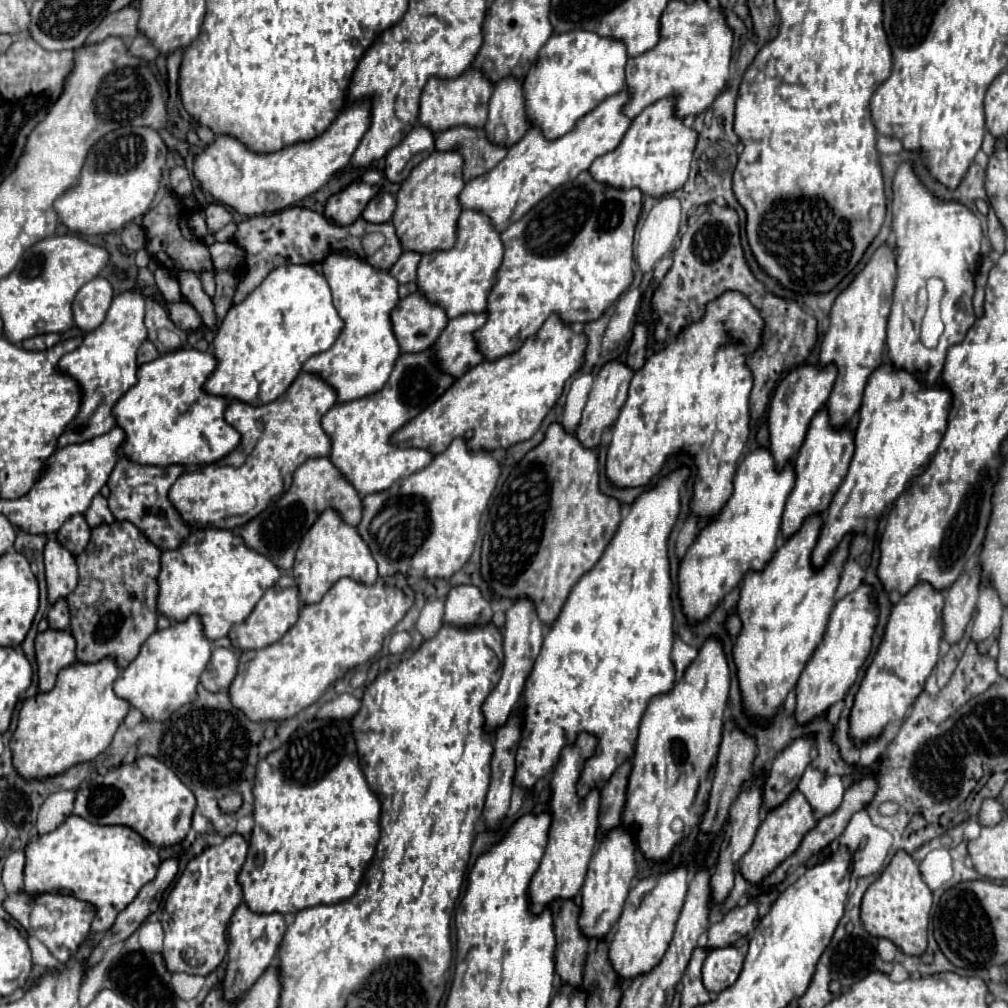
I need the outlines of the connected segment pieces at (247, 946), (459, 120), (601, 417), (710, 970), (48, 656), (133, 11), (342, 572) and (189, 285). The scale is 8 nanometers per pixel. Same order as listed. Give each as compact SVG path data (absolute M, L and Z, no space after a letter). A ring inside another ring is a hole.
M244 903L234 911L228 925L228 967L222 979L222 999L236 1003L240 997L258 981L258 977L274 963L278 945L284 937L284 917L280 913L258 915L252 913Z
M470 67L456 79L440 79L430 77L420 99L420 123L434 133L444 131L448 127L484 127L488 119L488 101L494 91L494 83L486 79L478 69Z
M616 361L606 363L600 369L600 373L598 373L598 377L594 381L594 387L592 387L592 391L588 395L586 407L582 411L582 421L580 421L578 429L576 429L576 439L584 447L596 449L600 445L600 437L602 437L604 429L608 429L608 427L612 427L616 423L616 419L620 415L620 409L626 403L626 393L628 393L628 385L630 385L632 377L634 377L634 373L628 369L628 365L622 365L622 363L616 363Z
M734 945L712 949L702 967L704 987L714 993L720 993L730 987L742 971L742 961L744 957Z
M48 629L36 637L36 661L40 691L50 691L60 669L76 661L76 641L70 631Z
M132 5L106 15L104 23L100 23L100 27L96 27L96 31L92 31L92 35L86 39L86 43L94 43L94 41L102 41L110 35L122 37L126 43L130 43L138 33L138 19L140 19L140 11Z
M326 509L316 523L310 527L310 531L304 535L300 549L296 553L296 563L292 567L292 575L300 587L300 599L304 605L318 603L322 595L340 579L340 577L352 577L360 583L374 583L378 579L378 567L376 559L370 553L368 543L360 537L358 529L354 525L344 523L340 513L336 509Z
M182 271L178 275L178 283L180 283L180 289L182 289L182 295L188 299L188 303L200 313L204 325L210 329L210 331L218 331L218 319L216 319L216 313L214 313L214 305L212 305L212 299L204 293L202 289L202 283L196 275L192 275L190 271Z

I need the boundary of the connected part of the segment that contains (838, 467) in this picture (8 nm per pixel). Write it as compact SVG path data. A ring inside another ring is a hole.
M822 409L810 423L808 435L804 445L800 447L800 453L794 461L794 473L796 473L796 483L794 489L786 501L786 509L782 515L782 537L784 541L790 539L796 531L800 531L802 523L810 515L820 515L822 511L828 509L836 489L846 477L850 459L854 455L854 439L848 429L834 429L828 423L828 413Z

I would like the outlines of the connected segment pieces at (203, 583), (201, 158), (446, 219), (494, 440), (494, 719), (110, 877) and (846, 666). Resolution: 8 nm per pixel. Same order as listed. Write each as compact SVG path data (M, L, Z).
M194 529L186 543L176 551L162 553L162 571L158 577L158 611L170 619L186 619L196 613L204 619L208 639L228 635L230 627L242 623L270 589L282 571L266 555L246 547L244 539L228 529Z
M364 97L354 105L348 105L334 123L316 139L288 145L276 153L256 153L230 135L220 135L208 149L194 159L194 175L202 183L202 189L214 195L226 207L232 207L242 215L264 215L282 211L300 199L316 193L336 173L350 167L350 159L370 127L372 99Z
M434 151L420 165L412 169L412 175L402 183L396 195L396 211L392 223L406 251L430 253L436 249L452 249L456 243L456 225L462 213L458 201L460 191L464 189L462 177L464 159L458 151Z
M550 315L540 331L528 337L518 351L494 361L484 361L456 379L432 407L426 407L396 433L394 443L398 447L432 447L432 451L440 453L454 437L470 429L474 431L468 443L472 449L496 451L526 441L536 433L562 395L564 383L582 369L586 347L588 337L584 331L576 333L572 325L564 323L558 315Z
M518 599L512 603L512 607L506 611L506 625L504 625L504 667L502 667L502 677L500 683L494 687L494 691L488 695L488 699L482 705L482 713L484 713L484 731L492 733L494 729L502 727L512 709L518 705L520 697L522 697L522 689L524 683L534 667L534 661L542 649L542 641L540 641L540 633L544 635L544 625L540 623L538 615L534 613L534 607L528 599Z
M70 815L52 833L40 835L26 845L24 889L30 895L74 895L96 907L92 931L82 947L92 947L98 933L110 929L118 913L128 907L138 891L156 877L161 864L158 849L126 825L94 825Z
M860 585L854 593L848 593L834 605L824 639L816 647L814 655L810 657L796 685L794 717L798 725L804 725L812 721L814 717L824 715L832 705L844 699L844 695L856 681L858 671L870 653L872 635L874 635L874 627L878 619L876 607L870 603L870 595L872 595L872 589L868 585Z

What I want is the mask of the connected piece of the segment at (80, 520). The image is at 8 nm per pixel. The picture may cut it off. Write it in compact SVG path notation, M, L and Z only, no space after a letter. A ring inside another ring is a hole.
M74 515L58 529L56 539L60 539L60 543L64 543L64 547L68 547L74 555L80 555L80 551L84 551L84 547L88 545L90 531L92 529L86 523L86 517Z

